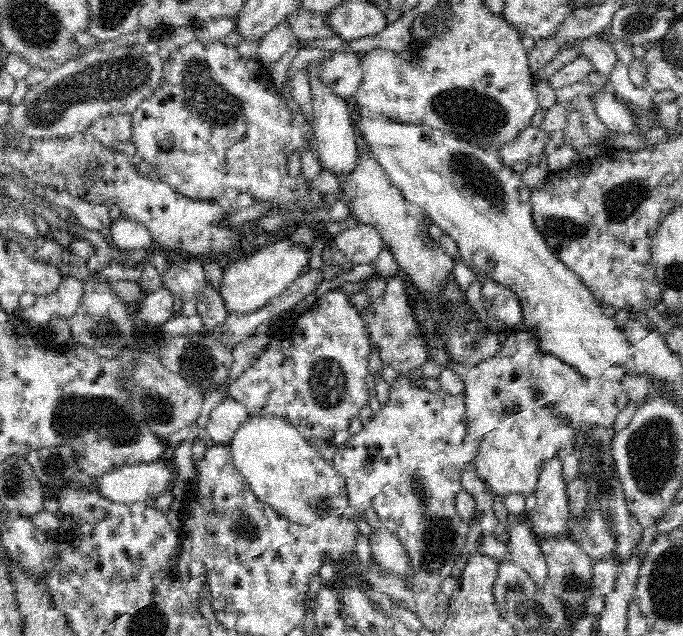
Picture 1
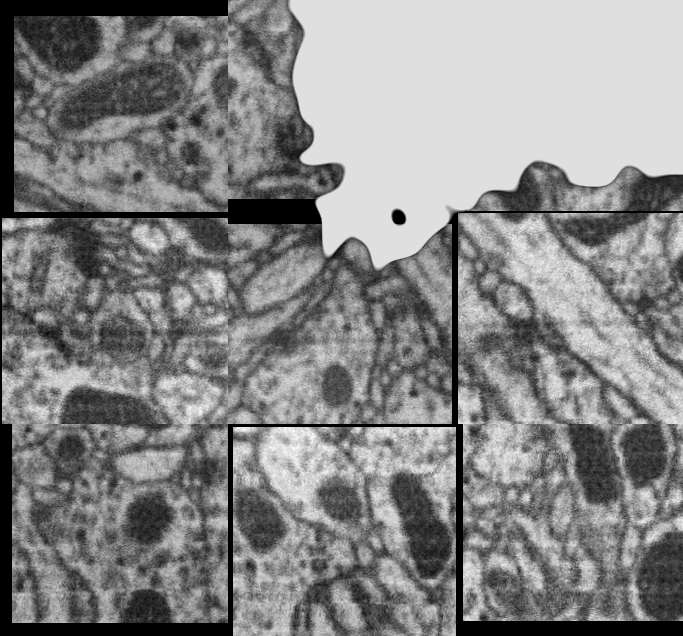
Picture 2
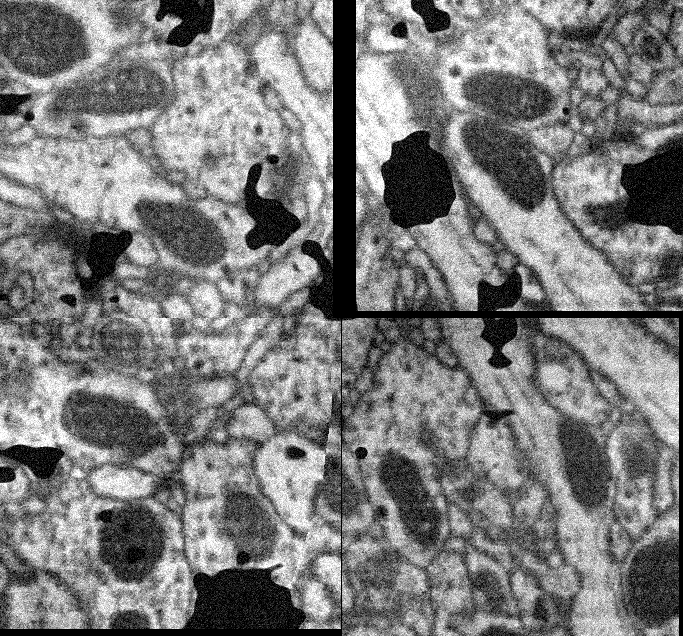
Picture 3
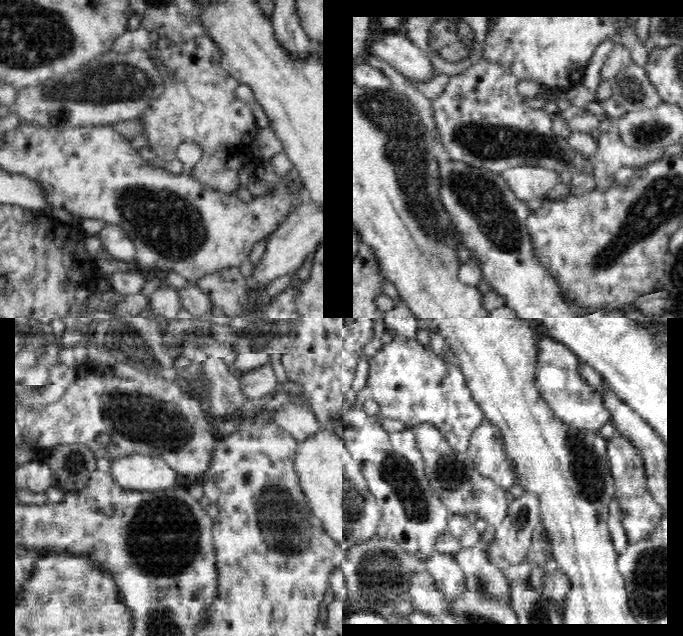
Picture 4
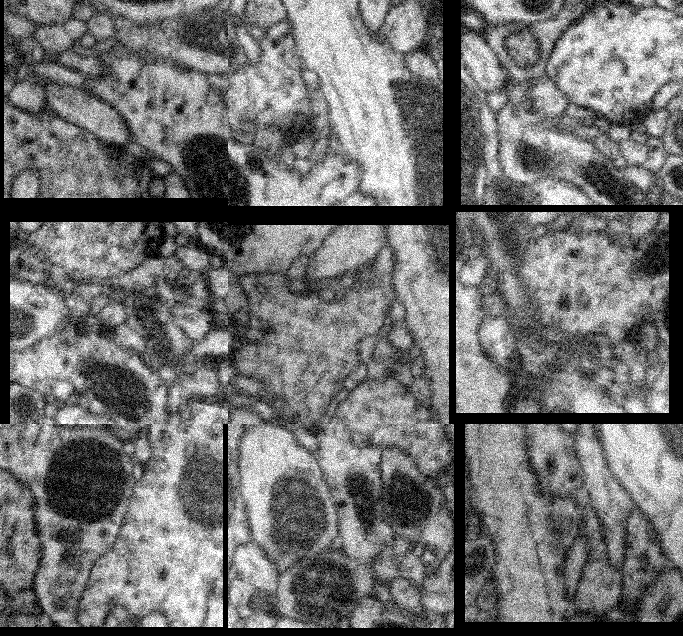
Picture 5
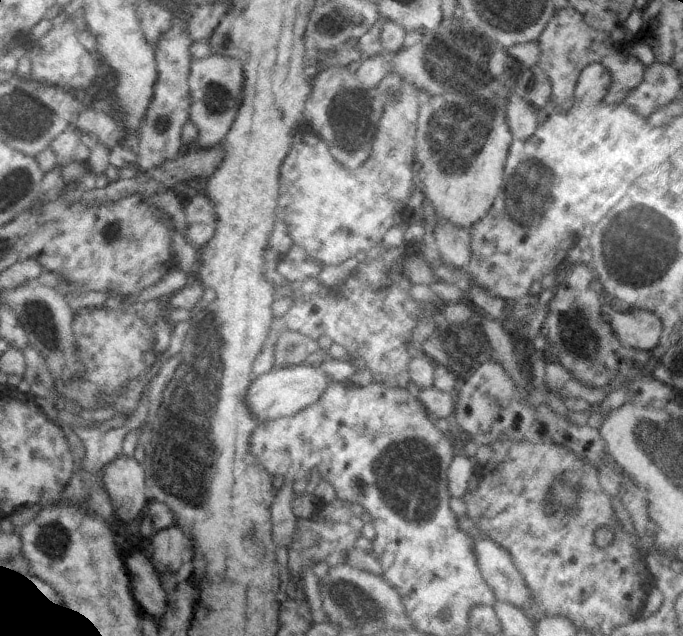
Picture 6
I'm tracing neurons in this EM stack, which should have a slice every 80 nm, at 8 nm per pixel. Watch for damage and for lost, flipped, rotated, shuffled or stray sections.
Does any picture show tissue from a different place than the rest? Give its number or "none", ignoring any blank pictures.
none

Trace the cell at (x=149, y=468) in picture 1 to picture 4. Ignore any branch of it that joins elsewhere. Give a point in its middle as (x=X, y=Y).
(x=141, y=473)

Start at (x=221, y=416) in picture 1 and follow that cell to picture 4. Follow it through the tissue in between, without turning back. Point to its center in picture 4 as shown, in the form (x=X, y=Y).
(x=297, y=420)

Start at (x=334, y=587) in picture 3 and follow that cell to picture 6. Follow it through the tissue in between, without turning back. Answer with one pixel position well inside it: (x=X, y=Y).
(x=521, y=120)

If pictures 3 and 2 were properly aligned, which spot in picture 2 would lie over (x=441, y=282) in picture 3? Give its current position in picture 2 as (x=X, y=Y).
(x=421, y=315)

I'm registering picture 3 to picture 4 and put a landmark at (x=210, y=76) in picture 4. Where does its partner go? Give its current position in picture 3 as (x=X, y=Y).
(x=232, y=88)

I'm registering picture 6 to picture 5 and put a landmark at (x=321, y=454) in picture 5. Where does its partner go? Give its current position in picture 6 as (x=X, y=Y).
(x=411, y=189)

